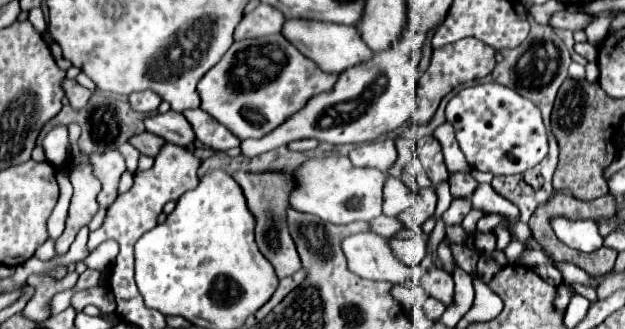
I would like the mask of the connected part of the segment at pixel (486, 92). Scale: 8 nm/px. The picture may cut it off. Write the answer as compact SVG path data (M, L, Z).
M498 82L460 90L446 106L446 122L454 126L456 140L468 164L480 172L520 174L542 162L548 154L548 134L540 108L512 88Z

